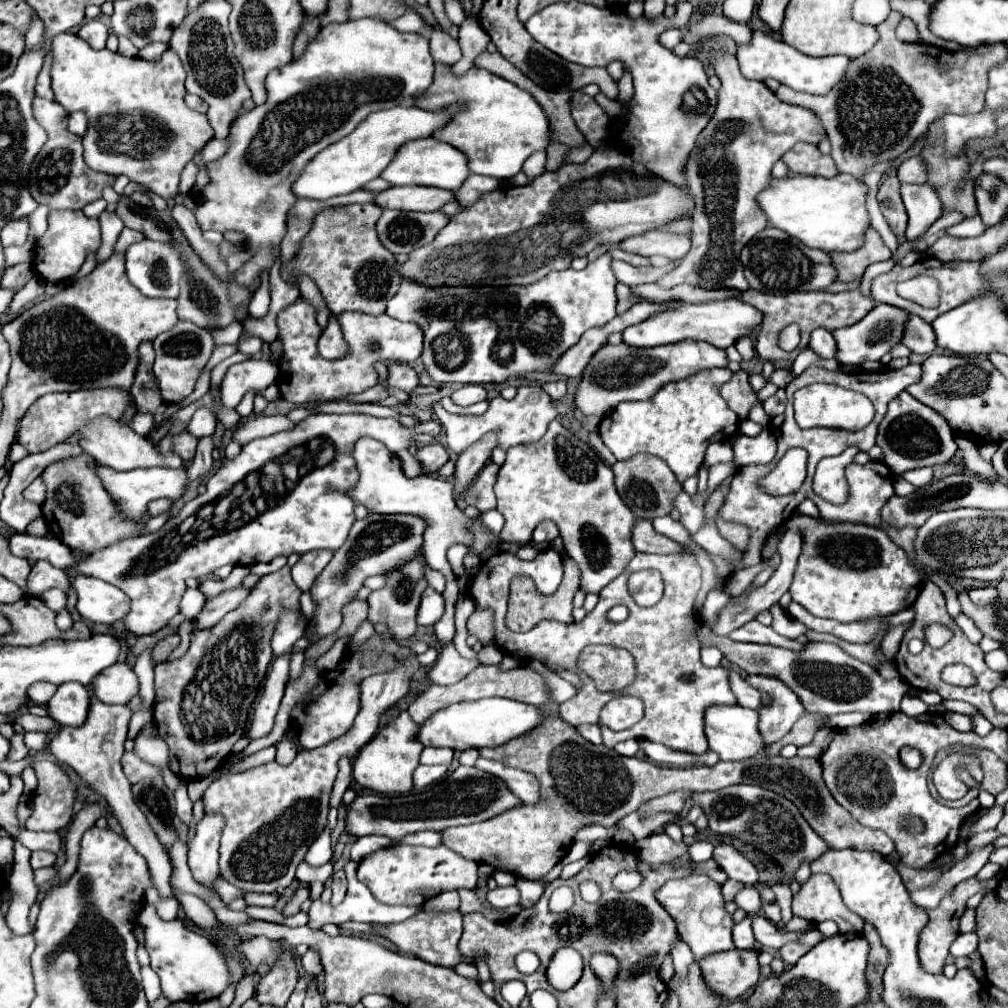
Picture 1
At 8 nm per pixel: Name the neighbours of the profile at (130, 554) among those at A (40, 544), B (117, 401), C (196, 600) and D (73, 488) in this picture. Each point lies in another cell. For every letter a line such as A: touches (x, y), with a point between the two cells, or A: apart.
A: touches (77, 561)
B: apart
C: touches (181, 599)
D: touches (110, 545)

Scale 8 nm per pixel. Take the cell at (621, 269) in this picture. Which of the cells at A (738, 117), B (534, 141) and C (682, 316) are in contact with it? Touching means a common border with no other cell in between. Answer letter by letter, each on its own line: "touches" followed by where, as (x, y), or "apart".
A: touches (665, 273)
B: apart
C: apart

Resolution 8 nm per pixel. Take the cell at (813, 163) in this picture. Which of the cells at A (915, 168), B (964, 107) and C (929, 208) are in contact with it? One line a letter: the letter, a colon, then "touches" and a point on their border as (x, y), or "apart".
A: apart
B: touches (834, 162)
C: apart

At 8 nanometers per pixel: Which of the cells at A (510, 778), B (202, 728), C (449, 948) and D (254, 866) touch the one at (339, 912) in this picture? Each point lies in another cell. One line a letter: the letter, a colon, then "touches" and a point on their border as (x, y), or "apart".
A: apart
B: apart
C: touches (399, 921)
D: apart

